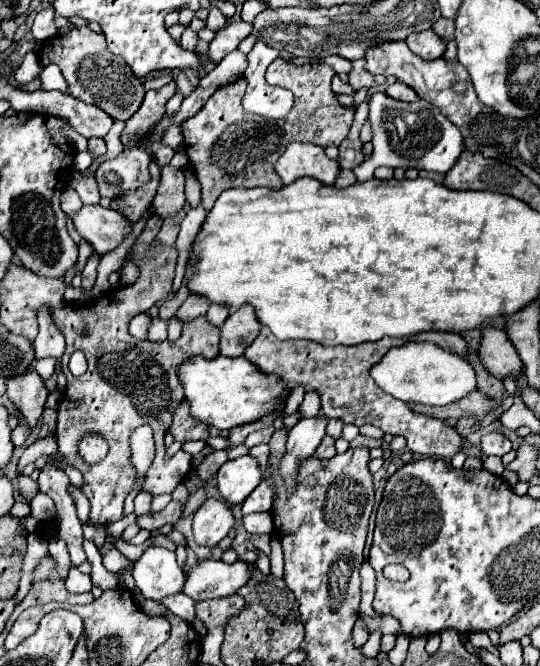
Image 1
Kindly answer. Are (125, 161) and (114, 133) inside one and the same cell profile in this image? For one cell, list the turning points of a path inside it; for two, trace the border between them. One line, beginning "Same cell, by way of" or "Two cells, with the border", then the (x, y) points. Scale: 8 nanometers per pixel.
Two cells, with the border (94, 173), (100, 164), (113, 160), (124, 150)

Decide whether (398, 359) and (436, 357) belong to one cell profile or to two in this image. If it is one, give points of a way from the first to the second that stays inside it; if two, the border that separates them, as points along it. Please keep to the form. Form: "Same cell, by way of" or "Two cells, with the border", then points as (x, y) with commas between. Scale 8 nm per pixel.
Same cell, by way of (417, 361)

